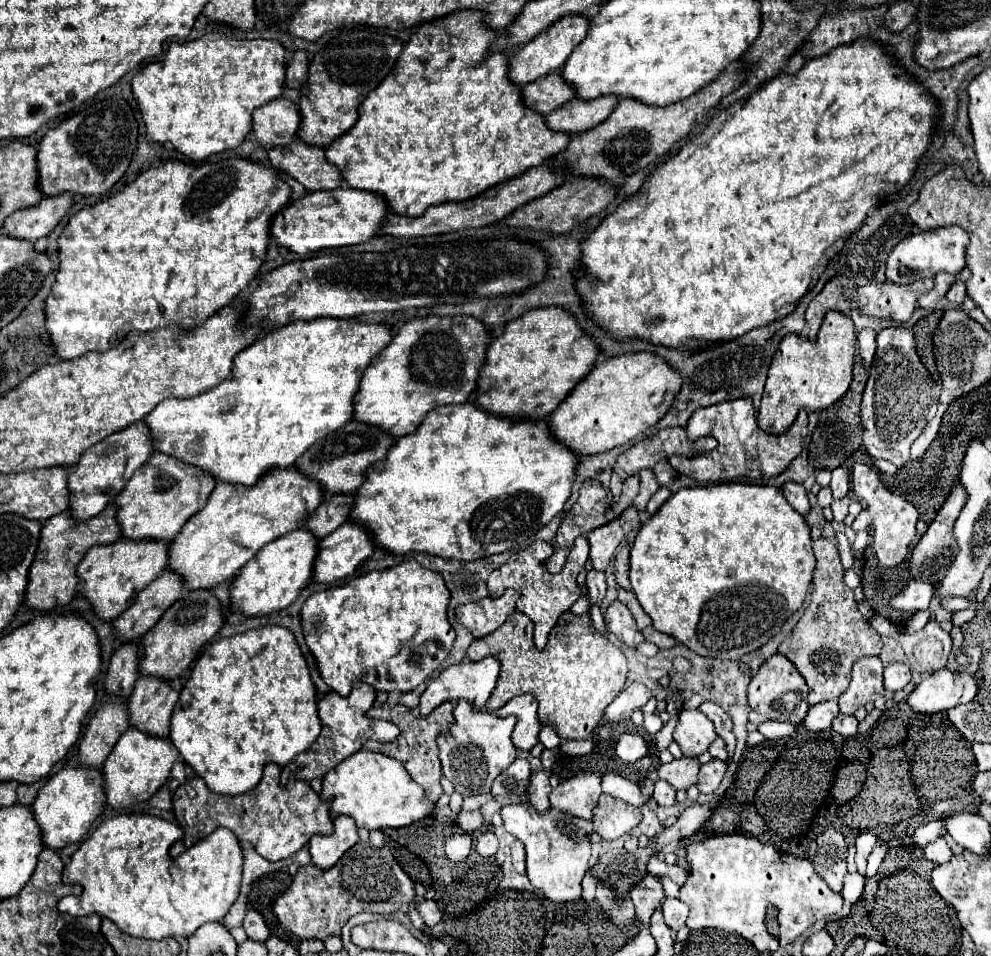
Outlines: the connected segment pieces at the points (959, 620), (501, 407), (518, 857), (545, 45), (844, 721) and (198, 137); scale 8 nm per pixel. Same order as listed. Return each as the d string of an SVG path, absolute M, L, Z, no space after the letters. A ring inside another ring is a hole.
M956 610L956 612L952 612L952 624L958 626L958 628L962 628L972 618L974 618L974 610Z
M564 306L552 308L532 308L524 316L512 320L504 332L490 344L488 360L480 376L480 388L476 394L476 404L488 408L490 412L514 418L546 418L552 414L562 400L576 388L576 384L594 368L602 350L598 342L580 328L576 318Z
M516 840L516 842L514 842L514 846L512 846L512 862L514 862L514 868L516 868L520 874L524 874L524 868L526 868L524 858L526 858L524 844L522 844L520 840Z
M568 14L556 20L546 32L540 32L538 36L534 36L532 42L522 44L510 58L510 78L514 80L514 84L524 86L536 78L542 78L554 70L560 70L566 64L572 50L580 44L580 40L588 36L588 26L590 26L590 20L584 18L582 14Z
M840 714L840 716L834 720L834 724L832 724L832 728L834 728L840 736L844 736L844 738L856 736L856 734L858 734L856 726L858 726L858 720L856 720L854 716L844 716L844 714Z
M220 30L188 44L172 42L160 60L146 64L132 80L148 140L168 140L192 160L236 148L252 132L252 112L282 94L284 54L278 40L238 40Z

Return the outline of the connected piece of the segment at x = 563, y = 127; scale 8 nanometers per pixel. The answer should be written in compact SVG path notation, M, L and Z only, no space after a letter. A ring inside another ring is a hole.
M598 96L592 100L572 98L566 104L562 104L558 110L550 112L546 116L546 122L548 128L556 132L580 134L602 124L616 108L616 104L618 104L616 96Z

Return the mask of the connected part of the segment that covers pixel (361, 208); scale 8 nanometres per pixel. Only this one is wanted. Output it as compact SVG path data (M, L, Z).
M340 186L336 190L308 192L304 198L290 202L284 212L278 212L274 216L272 238L278 246L286 246L298 254L308 254L322 248L362 244L382 232L386 214L388 204L384 204L384 196L378 196L374 192L360 192L346 186Z

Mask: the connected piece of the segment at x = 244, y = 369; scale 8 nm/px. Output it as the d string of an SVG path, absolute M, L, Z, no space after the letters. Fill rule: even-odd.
M316 318L316 320L294 320L282 328L274 328L266 334L262 334L254 344L250 344L248 348L244 348L236 358L234 358L234 366L232 366L232 376L222 380L218 386L210 388L208 392L202 392L198 396L192 398L168 398L162 400L146 418L146 424L152 432L154 438L154 450L158 452L166 452L172 454L188 464L196 464L204 470L208 470L216 480L220 482L232 482L232 484L246 484L252 486L256 484L256 480L266 474L272 468L284 468L294 464L316 440L318 436L324 438L328 432L334 432L336 428L342 428L348 420L354 418L354 404L356 404L356 394L360 390L360 378L364 374L364 370L372 364L372 360L392 342L394 338L394 328L386 322L360 322L360 320L344 320L344 318Z

